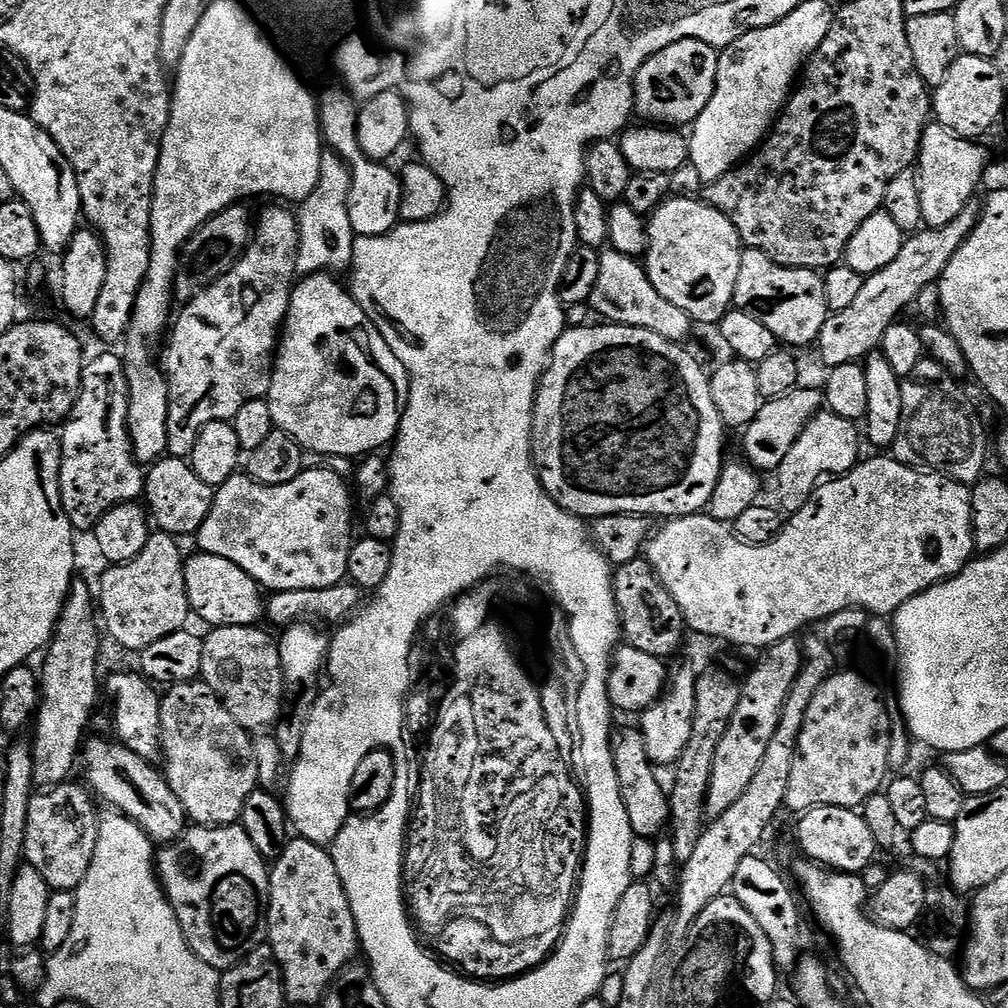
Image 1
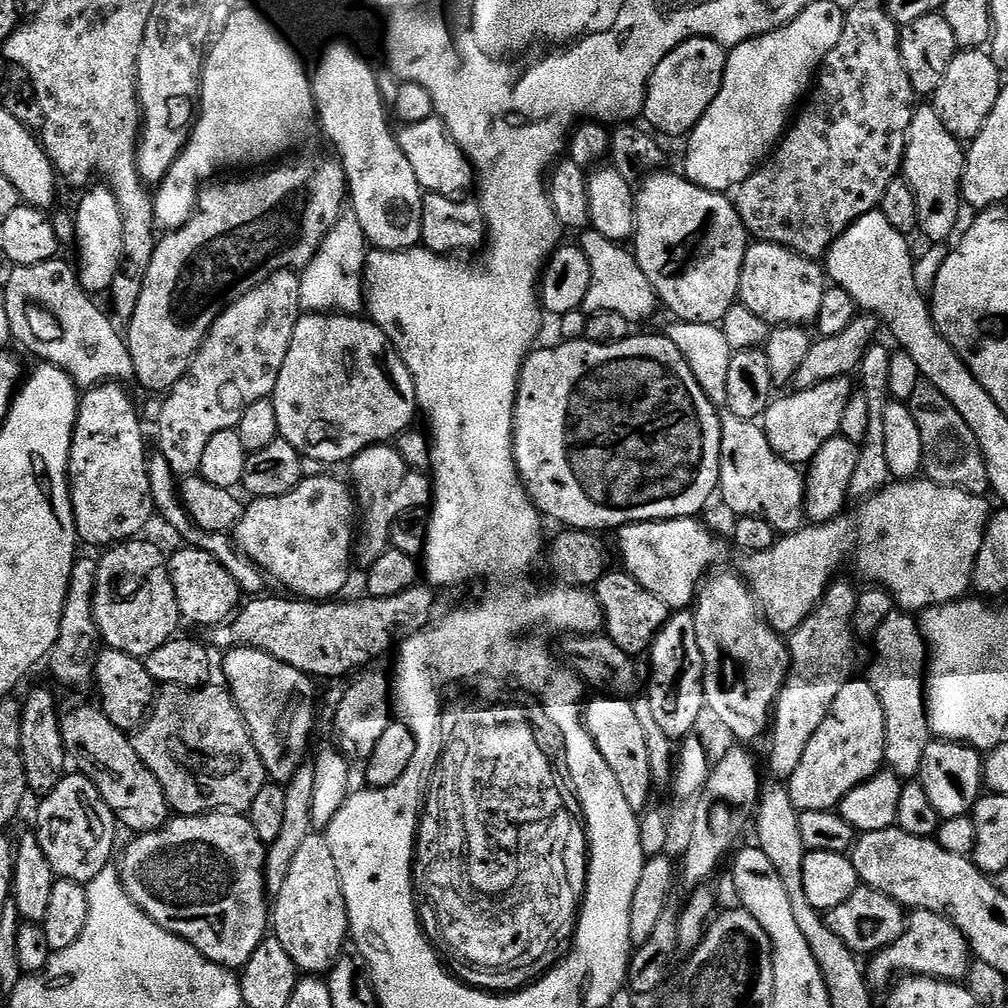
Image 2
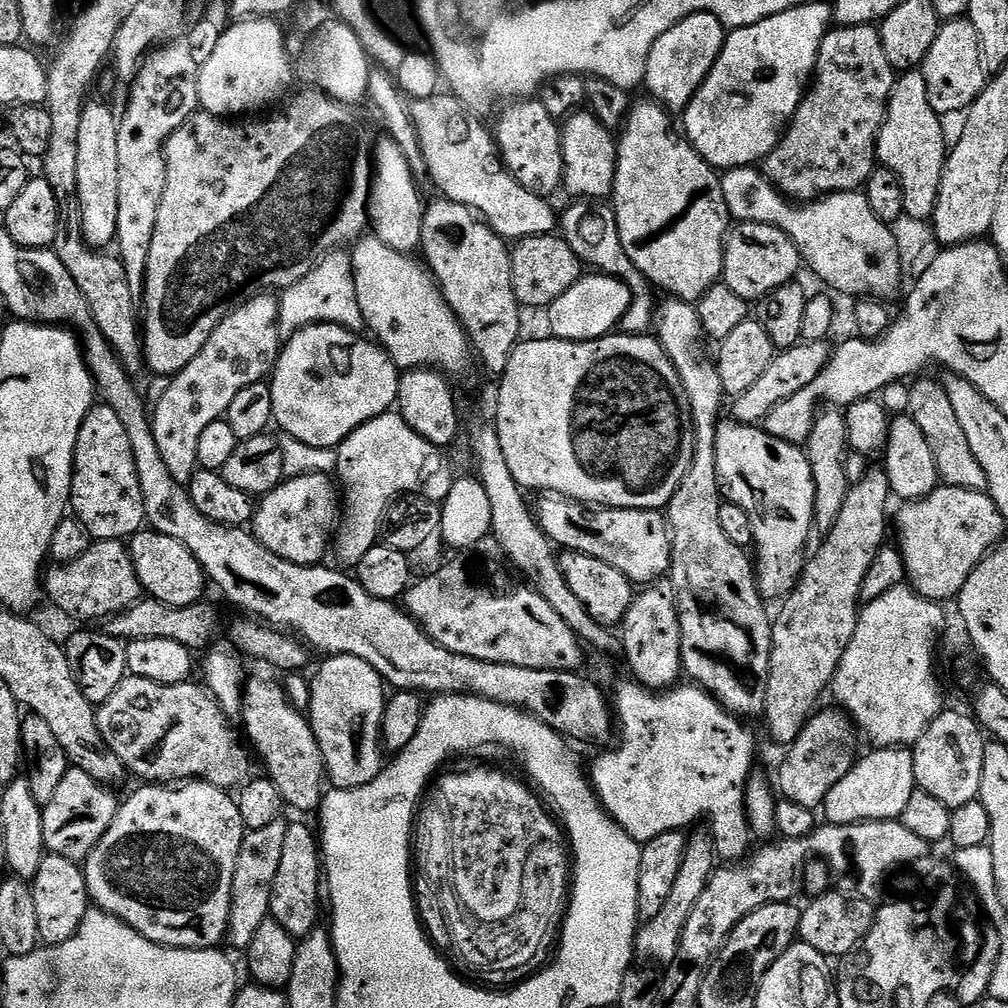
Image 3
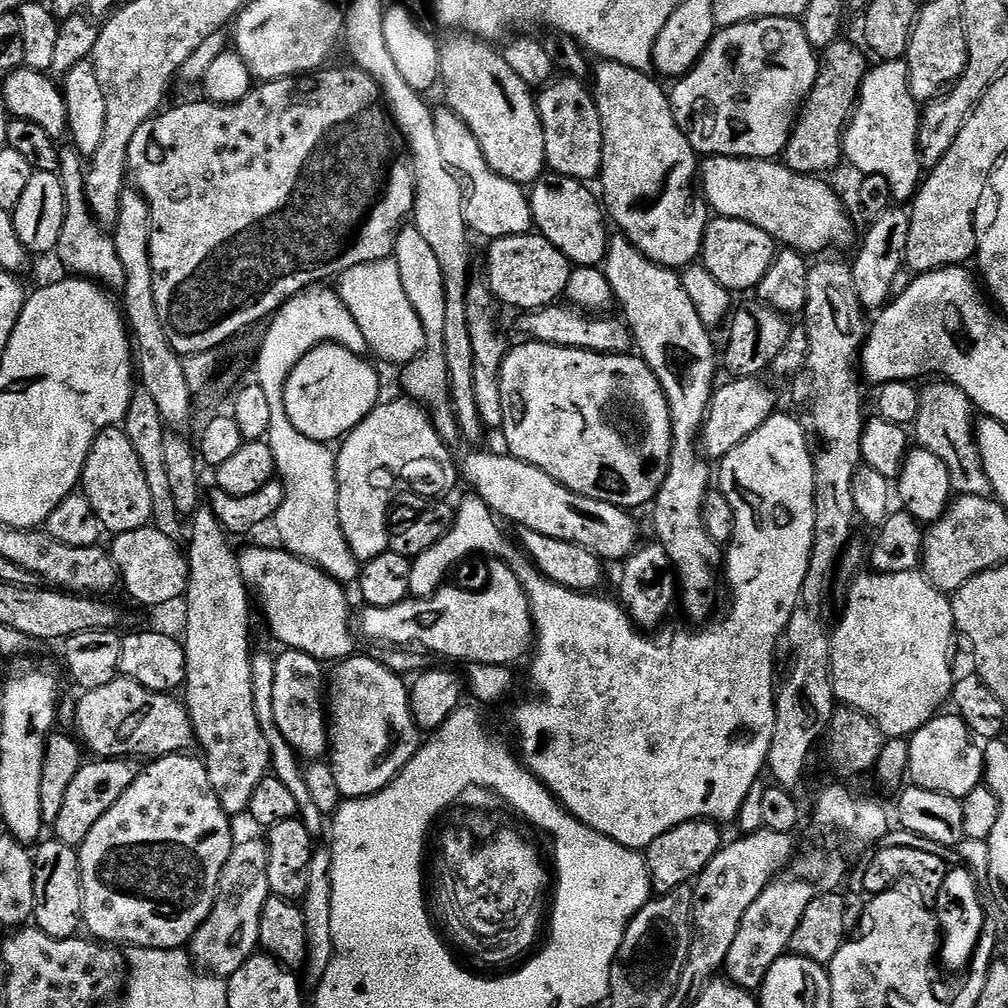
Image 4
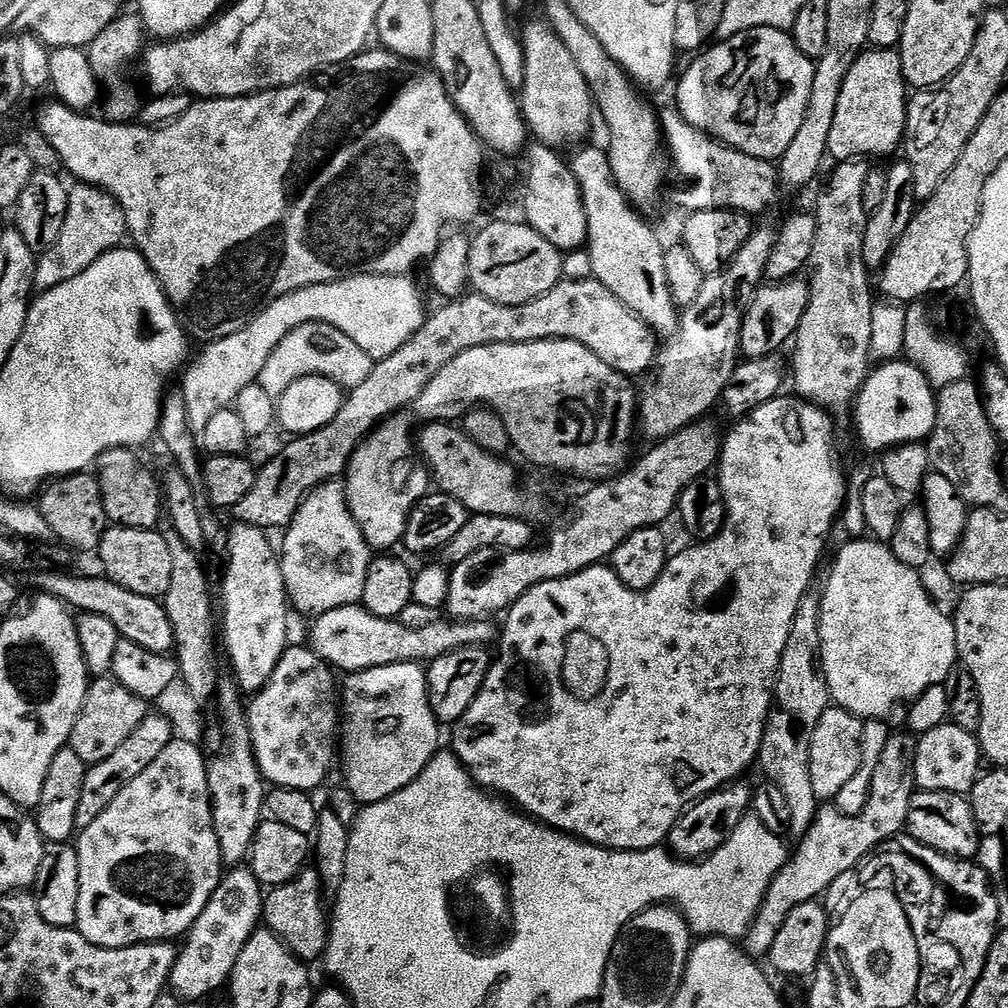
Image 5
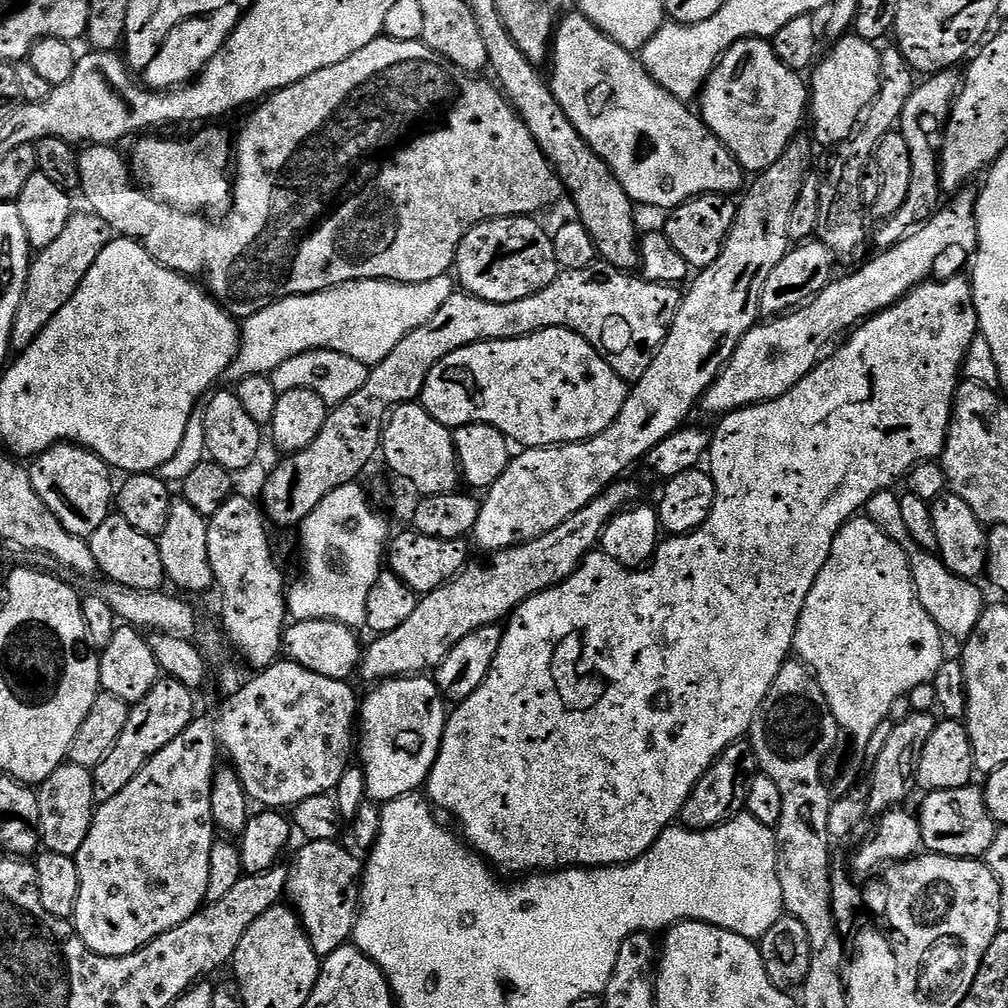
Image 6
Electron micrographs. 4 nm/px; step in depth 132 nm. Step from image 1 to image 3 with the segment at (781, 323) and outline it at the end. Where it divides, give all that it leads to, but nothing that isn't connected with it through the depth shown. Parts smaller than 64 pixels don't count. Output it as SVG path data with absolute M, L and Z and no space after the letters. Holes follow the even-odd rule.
M737 223L724 242L724 275L722 283L730 286L738 298L757 302L797 279L796 271L802 268L800 251L782 230L773 224Z

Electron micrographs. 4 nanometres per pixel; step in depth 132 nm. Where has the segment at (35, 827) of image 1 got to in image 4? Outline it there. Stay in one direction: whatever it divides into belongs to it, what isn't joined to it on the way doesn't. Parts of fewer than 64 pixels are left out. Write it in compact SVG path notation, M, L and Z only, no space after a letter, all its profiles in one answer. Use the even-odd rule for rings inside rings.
M96 758L91 762L85 762L80 765L78 774L74 782L70 784L70 790L66 792L66 802L62 806L62 814L58 816L54 825L55 839L64 844L79 846L90 834L94 822L130 790L130 786L136 781L138 775L137 769L132 769L127 759L124 758Z

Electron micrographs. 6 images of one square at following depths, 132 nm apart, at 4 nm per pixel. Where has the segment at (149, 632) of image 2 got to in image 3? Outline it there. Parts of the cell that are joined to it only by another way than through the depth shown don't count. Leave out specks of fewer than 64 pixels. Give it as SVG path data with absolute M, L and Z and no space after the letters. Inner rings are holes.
M98 540L89 543L82 558L52 567L56 568L49 567L42 580L43 595L52 599L58 611L76 620L103 622L115 613L125 612L130 605L142 599L140 579L134 570L132 554L125 541Z

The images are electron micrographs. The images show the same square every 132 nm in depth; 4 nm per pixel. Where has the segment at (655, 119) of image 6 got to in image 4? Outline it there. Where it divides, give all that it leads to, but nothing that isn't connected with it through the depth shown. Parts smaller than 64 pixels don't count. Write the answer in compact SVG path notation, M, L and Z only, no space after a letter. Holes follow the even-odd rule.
M710 156L699 165L698 180L704 183L703 199L716 216L750 222L750 226L766 230L773 240L801 254L816 252L823 244L833 244L836 248L848 248L852 244L852 220L843 202L823 184L823 179L792 172L783 162L775 159L740 160L737 156Z

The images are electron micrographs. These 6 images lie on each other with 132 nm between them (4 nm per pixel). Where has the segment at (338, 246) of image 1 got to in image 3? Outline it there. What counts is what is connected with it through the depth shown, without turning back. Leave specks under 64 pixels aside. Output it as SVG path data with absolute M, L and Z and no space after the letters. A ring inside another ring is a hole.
M347 251L329 252L317 262L314 270L294 286L284 289L280 301L280 331L292 336L311 324L337 324L359 333L365 327L362 310L358 310L358 290L354 286L352 258Z

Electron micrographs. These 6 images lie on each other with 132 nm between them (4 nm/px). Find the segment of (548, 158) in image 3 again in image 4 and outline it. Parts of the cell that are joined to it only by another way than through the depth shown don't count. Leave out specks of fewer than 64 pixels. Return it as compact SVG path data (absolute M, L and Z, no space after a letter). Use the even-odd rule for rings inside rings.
M456 34L440 49L440 80L447 107L470 128L489 166L502 178L532 186L545 175L546 138L533 89L514 73L487 39Z

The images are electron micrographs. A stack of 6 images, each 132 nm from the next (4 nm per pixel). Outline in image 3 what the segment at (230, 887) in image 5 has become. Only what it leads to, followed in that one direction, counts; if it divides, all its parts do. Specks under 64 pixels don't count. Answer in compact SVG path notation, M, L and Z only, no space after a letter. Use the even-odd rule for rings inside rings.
M281 818L262 826L259 830L247 831L244 835L238 866L235 868L227 935L229 942L231 941L240 950L248 948L255 931L271 915L270 895L273 893L274 878L277 877L282 862L283 843L286 842L288 825L289 823Z

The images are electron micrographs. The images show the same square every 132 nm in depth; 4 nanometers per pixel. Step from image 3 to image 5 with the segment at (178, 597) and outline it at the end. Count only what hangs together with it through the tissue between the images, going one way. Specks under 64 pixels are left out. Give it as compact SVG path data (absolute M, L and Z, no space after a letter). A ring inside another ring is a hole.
M109 526L98 549L103 575L109 580L134 590L134 594L146 594L163 598L170 590L170 578L174 578L174 562L170 559L169 547L163 531L150 528L122 528Z

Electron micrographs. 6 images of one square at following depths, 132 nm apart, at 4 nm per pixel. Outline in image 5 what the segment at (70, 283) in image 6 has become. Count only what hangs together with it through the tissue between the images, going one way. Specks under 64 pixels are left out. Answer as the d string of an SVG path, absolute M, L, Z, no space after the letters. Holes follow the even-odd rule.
M89 184L73 185L68 193L66 219L59 234L60 240L36 261L35 287L45 292L54 286L62 286L62 282L70 282L70 278L78 278L78 274L102 258L102 254L121 247L126 237L125 212L112 195Z

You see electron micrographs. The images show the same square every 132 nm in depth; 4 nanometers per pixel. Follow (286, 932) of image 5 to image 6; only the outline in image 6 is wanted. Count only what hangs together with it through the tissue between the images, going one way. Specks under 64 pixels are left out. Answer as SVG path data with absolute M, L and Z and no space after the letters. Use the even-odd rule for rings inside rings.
M310 840L301 843L301 845L301 848L296 852L296 857L292 860L292 864L287 865L286 900L296 915L300 917L300 924L304 928L304 933L310 938L310 946L317 956L323 958L353 939L360 903L362 861L354 858L354 854L350 854L350 850L346 850L343 843L334 840Z

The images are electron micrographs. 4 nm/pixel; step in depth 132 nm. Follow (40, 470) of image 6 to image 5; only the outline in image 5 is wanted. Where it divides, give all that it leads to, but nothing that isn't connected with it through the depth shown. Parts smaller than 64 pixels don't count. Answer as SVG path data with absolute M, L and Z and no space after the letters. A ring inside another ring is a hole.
M75 472L72 476L61 476L59 480L53 480L39 493L38 507L42 518L50 526L52 536L55 537L63 547L69 550L77 548L80 552L95 553L99 549L102 538L110 526L106 506L102 500L102 490L100 489L99 479L88 472Z

